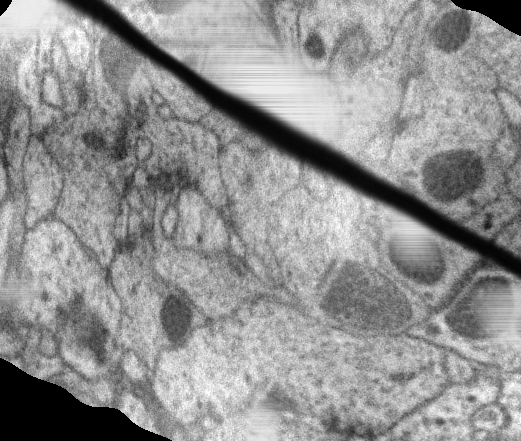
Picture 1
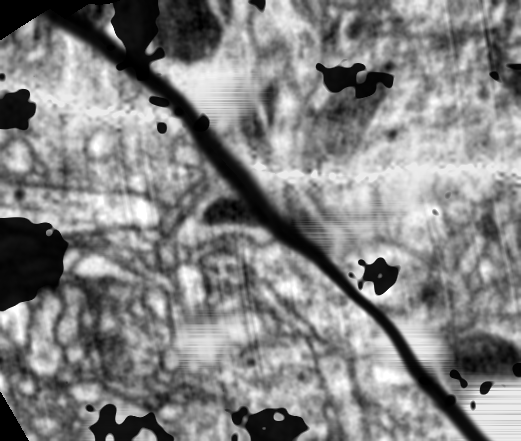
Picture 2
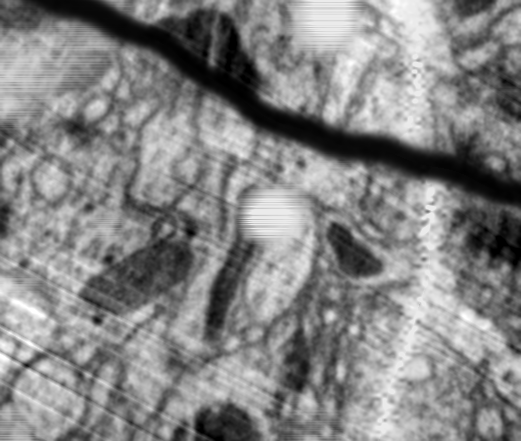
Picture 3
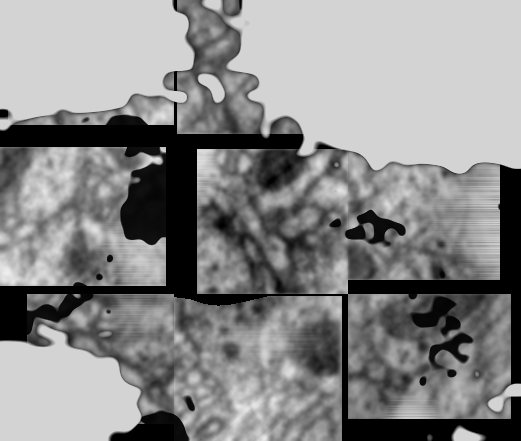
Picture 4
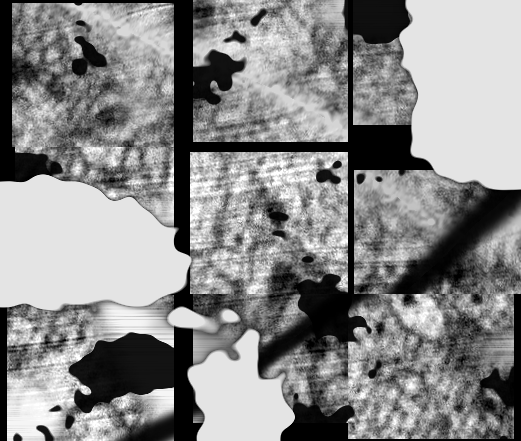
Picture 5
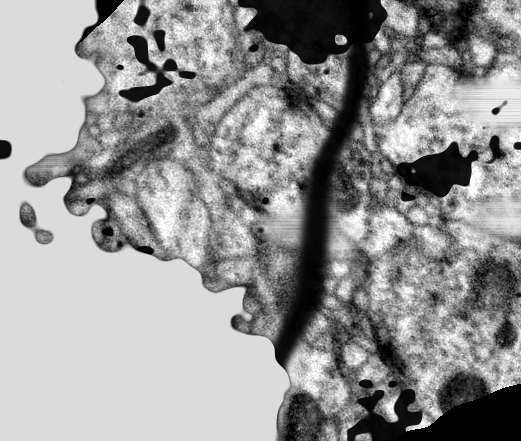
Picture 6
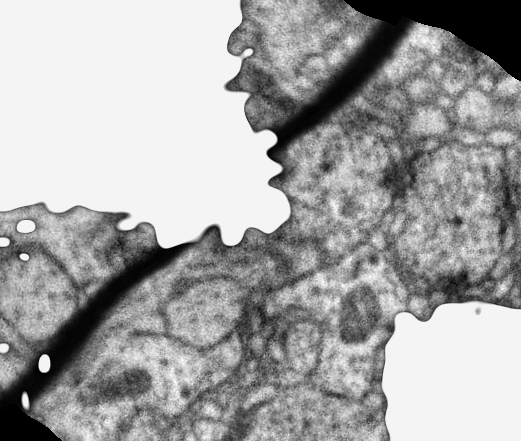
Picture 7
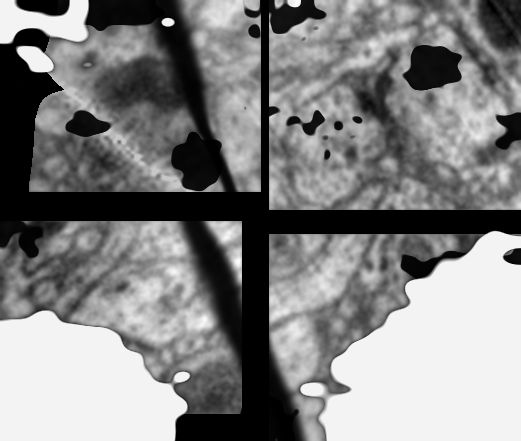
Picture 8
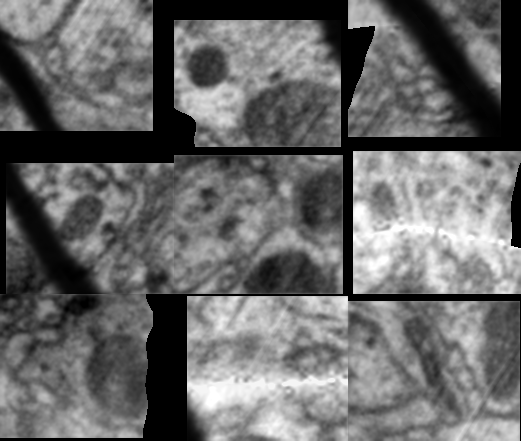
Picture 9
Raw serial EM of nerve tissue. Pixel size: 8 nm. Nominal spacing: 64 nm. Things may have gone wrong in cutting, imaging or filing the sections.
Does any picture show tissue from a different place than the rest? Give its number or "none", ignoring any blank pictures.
1

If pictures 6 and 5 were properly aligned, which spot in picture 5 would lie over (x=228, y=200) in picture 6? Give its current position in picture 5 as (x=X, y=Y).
(x=250, y=194)

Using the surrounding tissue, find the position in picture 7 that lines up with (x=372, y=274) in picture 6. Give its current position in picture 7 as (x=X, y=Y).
(x=297, y=390)

